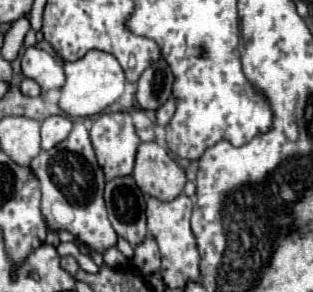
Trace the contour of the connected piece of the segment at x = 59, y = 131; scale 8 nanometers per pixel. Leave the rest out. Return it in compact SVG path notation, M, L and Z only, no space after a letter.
M49 116L41 122L41 148L51 150L55 144L63 142L73 128L73 122L67 116Z

